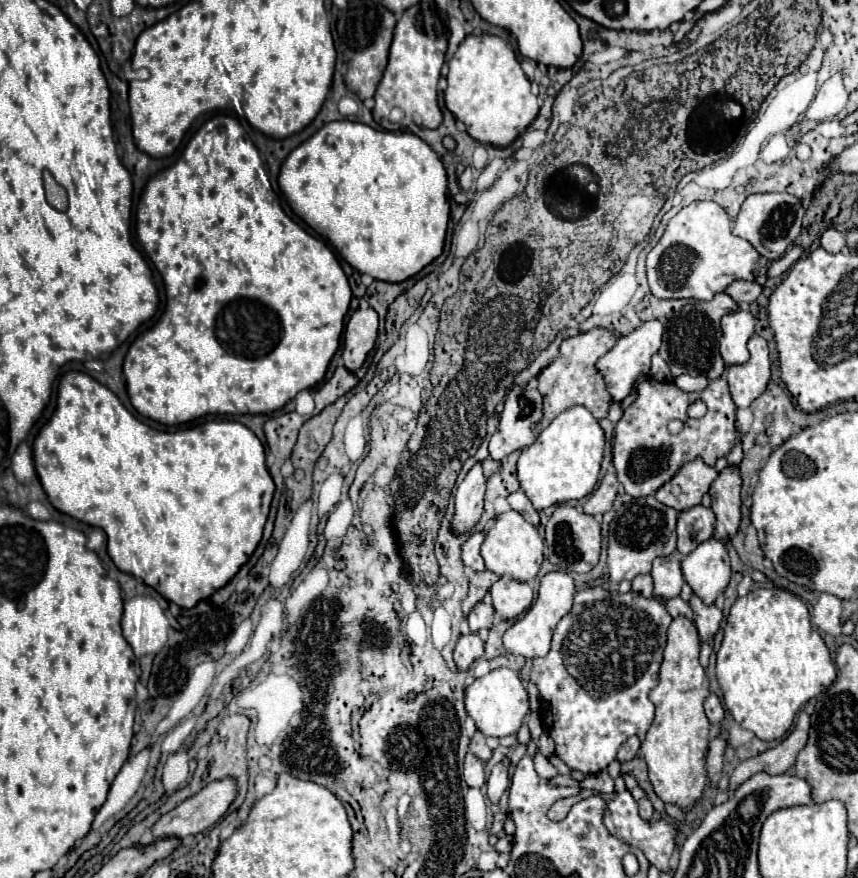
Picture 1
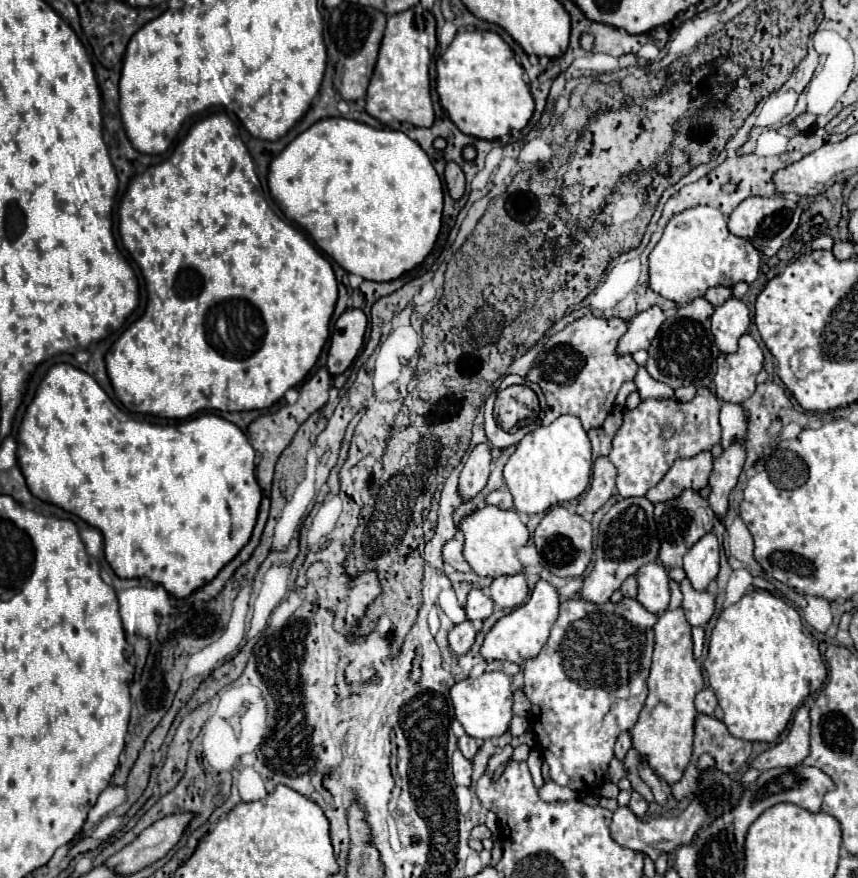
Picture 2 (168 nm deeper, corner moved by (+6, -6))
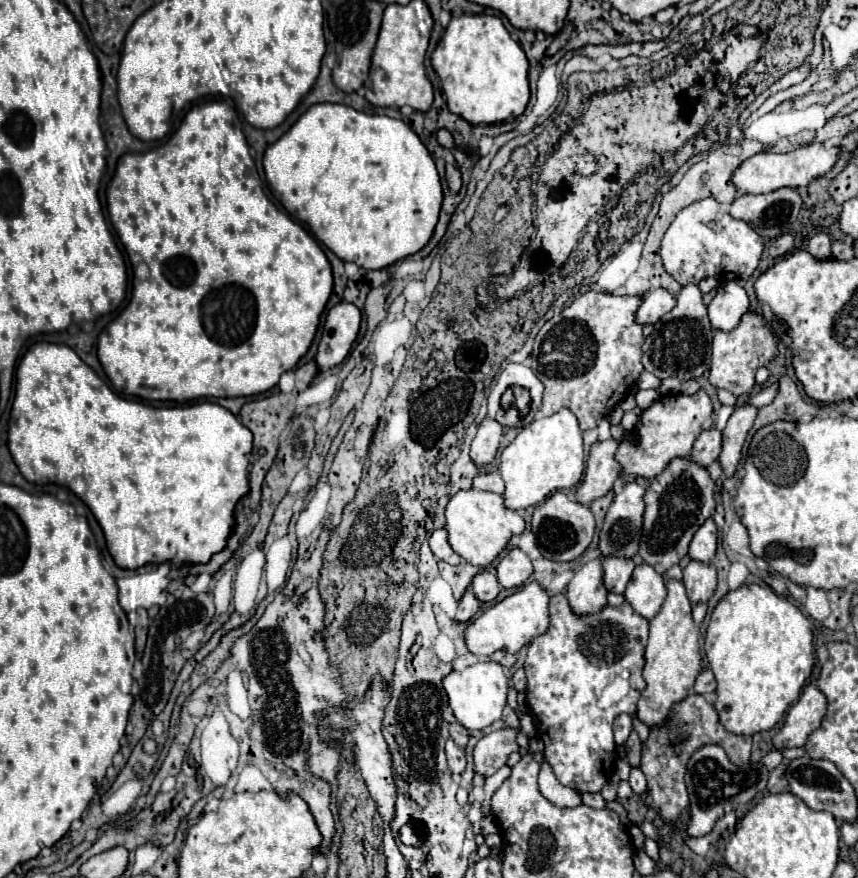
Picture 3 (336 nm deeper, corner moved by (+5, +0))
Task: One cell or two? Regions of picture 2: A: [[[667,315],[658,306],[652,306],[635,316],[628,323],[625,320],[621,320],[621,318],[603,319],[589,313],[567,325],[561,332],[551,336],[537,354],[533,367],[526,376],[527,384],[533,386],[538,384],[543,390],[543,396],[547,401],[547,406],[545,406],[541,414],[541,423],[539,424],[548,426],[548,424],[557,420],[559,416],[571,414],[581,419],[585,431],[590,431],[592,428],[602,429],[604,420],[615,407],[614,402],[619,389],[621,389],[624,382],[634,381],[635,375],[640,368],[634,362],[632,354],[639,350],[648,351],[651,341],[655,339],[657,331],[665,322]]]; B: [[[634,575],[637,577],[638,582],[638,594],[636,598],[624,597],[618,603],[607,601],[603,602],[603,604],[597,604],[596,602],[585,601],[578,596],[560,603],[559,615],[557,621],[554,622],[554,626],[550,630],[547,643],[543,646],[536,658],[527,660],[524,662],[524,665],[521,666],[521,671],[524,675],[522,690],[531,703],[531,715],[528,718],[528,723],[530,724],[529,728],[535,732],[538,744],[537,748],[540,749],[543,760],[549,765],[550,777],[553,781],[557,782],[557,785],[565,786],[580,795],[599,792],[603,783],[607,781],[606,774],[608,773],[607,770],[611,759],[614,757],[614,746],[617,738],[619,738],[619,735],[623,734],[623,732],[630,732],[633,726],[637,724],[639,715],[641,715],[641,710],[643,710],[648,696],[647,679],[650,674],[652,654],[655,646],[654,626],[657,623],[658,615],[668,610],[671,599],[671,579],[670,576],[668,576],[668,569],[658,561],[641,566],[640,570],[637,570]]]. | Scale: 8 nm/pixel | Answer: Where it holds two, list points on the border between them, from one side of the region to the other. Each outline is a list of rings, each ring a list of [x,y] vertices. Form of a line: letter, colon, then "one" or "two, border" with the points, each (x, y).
A: two, border (628, 323), (626, 330), (617, 342), (615, 351), (619, 355), (631, 355)
B: two, border (635, 599), (646, 609), (657, 615)

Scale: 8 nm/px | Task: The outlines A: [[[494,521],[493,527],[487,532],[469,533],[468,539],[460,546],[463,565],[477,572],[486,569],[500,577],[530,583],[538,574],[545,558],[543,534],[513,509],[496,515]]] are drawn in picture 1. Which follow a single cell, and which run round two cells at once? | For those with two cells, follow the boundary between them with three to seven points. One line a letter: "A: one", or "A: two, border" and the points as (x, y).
A: two, border (484, 532), (482, 542), (479, 545), (479, 552), (486, 568)

